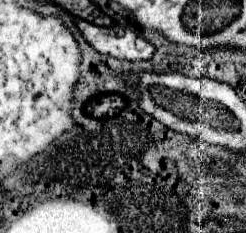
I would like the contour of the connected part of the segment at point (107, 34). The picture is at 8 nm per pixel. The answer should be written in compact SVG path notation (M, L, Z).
M79 21L77 27L81 29L85 41L89 41L89 45L103 55L125 61L145 61L151 59L155 53L155 45L151 41L121 25L97 27L89 21Z

